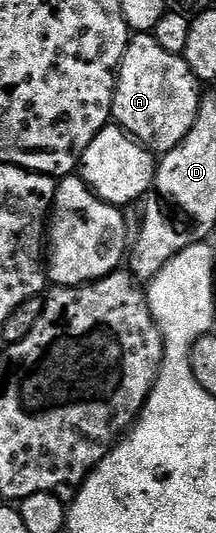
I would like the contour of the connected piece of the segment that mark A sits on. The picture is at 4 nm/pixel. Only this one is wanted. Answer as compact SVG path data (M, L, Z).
M138 32L130 39L130 46L118 67L118 86L114 90L115 123L119 122L135 143L141 144L151 155L165 156L182 144L190 135L198 119L199 79L185 57L165 50L157 37Z

